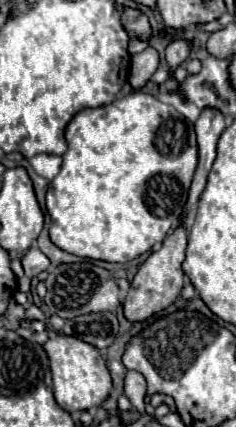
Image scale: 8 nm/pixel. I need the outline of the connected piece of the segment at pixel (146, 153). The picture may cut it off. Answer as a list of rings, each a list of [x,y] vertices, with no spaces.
[[[135,90],[107,106],[85,108],[69,122],[65,130],[69,144],[63,154],[61,172],[47,190],[47,212],[51,216],[49,236],[61,250],[105,262],[127,262],[149,252],[179,222],[187,192],[197,168],[197,142],[193,128],[169,104],[151,94]]]

